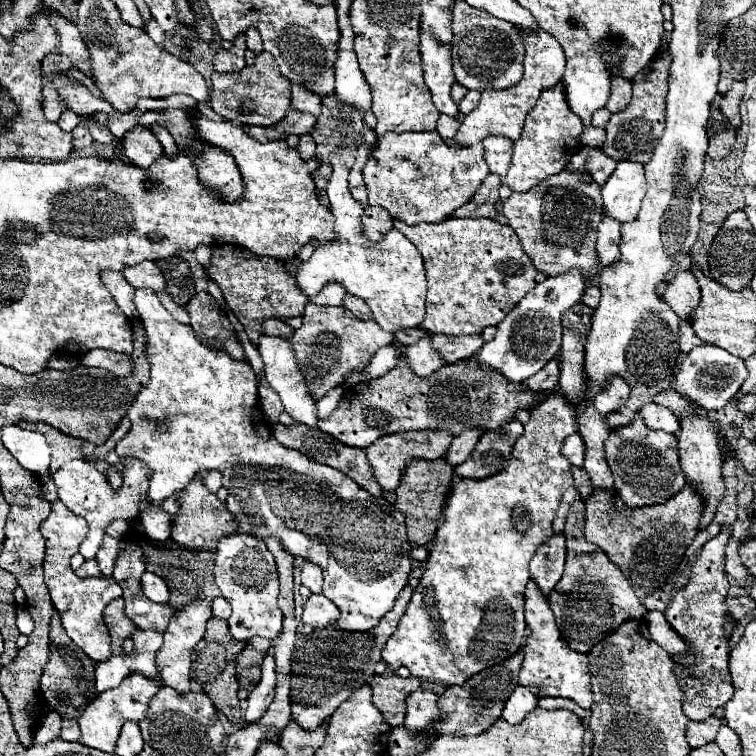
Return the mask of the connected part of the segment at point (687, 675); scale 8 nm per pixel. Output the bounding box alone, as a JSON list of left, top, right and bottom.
[665,526,733,720]

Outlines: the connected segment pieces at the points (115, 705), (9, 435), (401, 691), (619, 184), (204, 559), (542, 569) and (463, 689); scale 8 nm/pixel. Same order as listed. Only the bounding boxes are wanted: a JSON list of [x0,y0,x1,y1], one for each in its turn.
[[79,674,159,752],[1,426,51,476],[371,672,411,728],[603,160,645,222],[141,538,221,610],[529,534,565,598],[437,646,525,736]]

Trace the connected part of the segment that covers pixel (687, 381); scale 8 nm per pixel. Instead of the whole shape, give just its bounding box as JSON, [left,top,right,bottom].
[675,344,747,412]

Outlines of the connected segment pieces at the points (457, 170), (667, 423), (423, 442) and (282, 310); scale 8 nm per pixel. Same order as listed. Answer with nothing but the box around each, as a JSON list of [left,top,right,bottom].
[[363,132,489,224],[639,402,679,434],[365,430,453,490],[209,248,307,346]]

